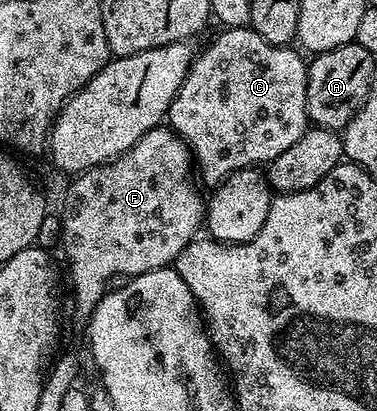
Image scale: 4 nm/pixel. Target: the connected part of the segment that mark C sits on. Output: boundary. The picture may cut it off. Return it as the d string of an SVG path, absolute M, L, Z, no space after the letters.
M249 26L222 29L219 32L219 35L203 51L201 48L197 52L194 62L190 64L190 72L184 77L168 112L170 130L176 132L186 142L186 146L190 148L191 156L196 160L197 170L198 167L202 170L202 179L204 182L210 183L209 185L217 185L237 171L270 164L273 159L280 157L280 153L284 153L284 149L292 149L292 145L296 145L296 141L300 141L300 137L308 129L308 116L306 114L306 98L308 97L307 60L305 58L302 60L293 51L295 49L293 46L277 47L268 41L264 41L264 37L260 37L260 33L256 33Z

